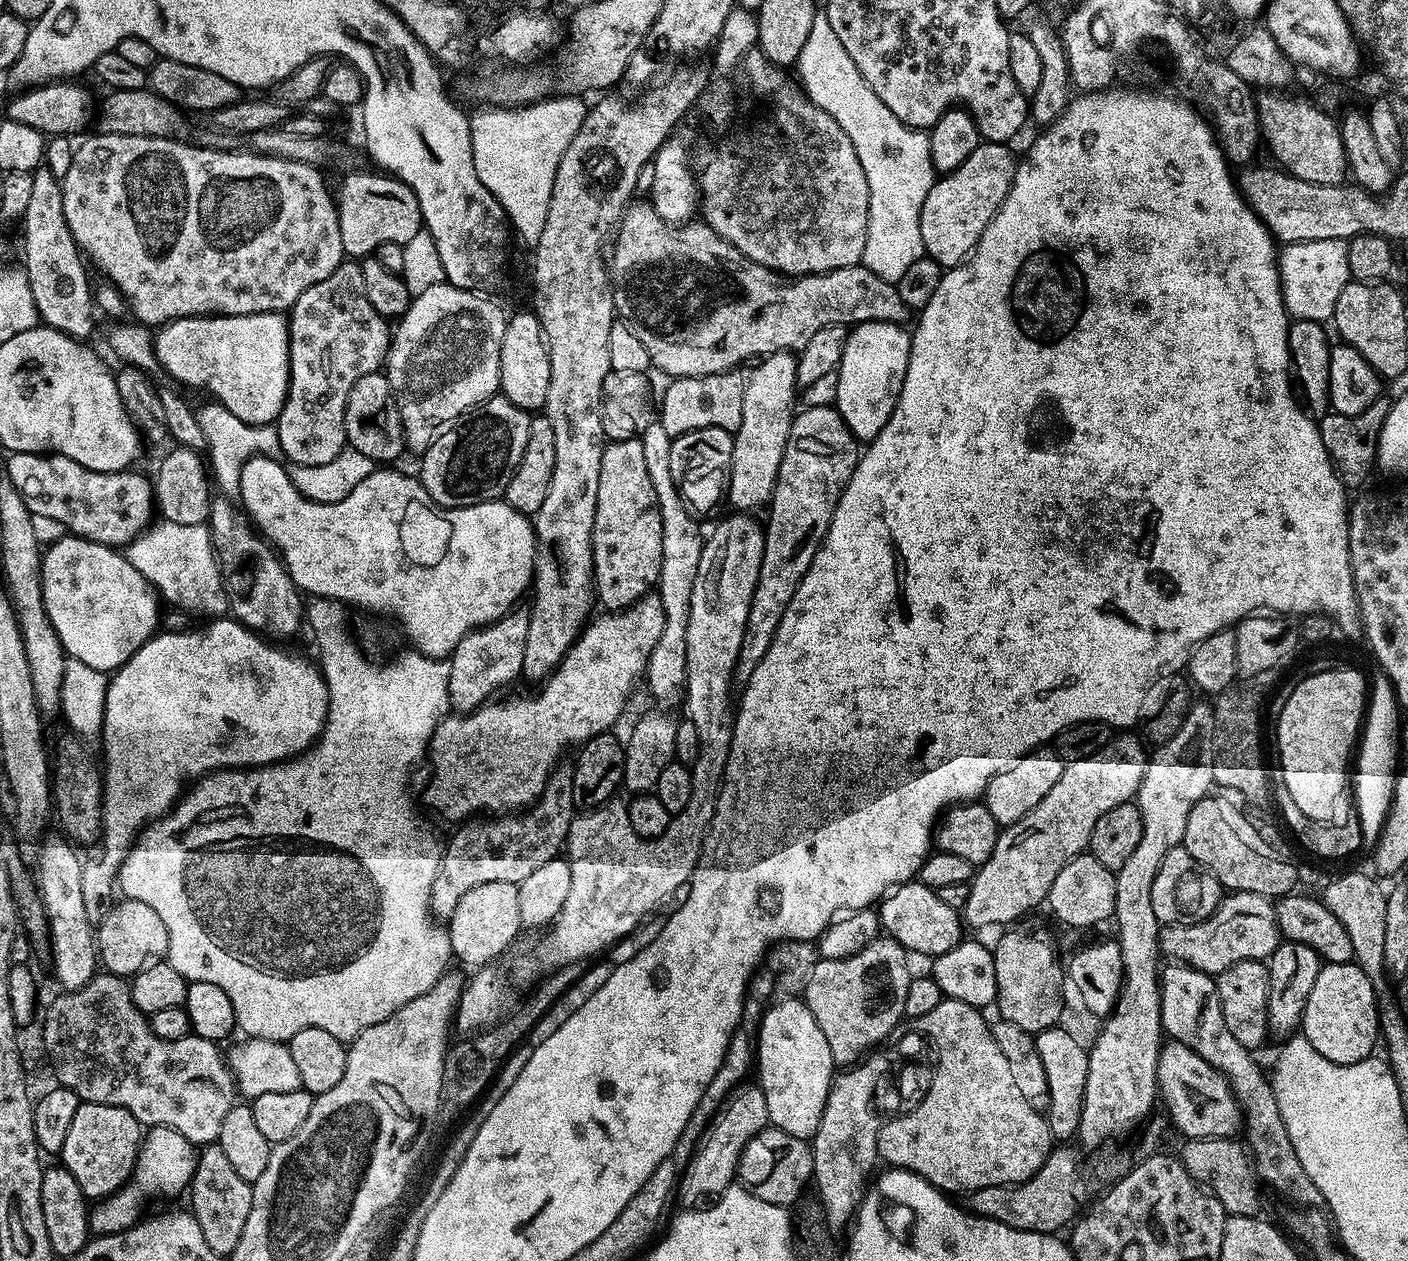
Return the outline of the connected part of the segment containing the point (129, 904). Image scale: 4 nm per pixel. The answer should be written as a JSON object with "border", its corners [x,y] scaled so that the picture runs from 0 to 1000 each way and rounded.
{"border":[[[83,713],[67,734],[67,741],[70,764],[73,770],[79,771],[81,774],[93,776],[101,769],[114,764],[119,758],[118,734],[111,722],[107,718],[104,718],[104,715]]]}

